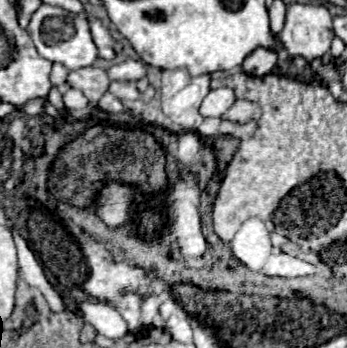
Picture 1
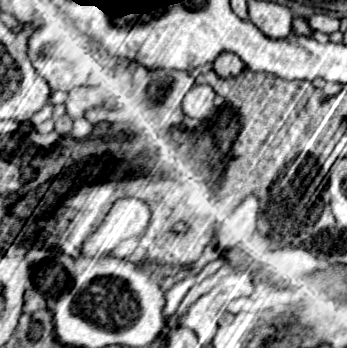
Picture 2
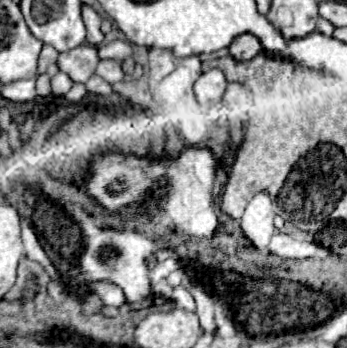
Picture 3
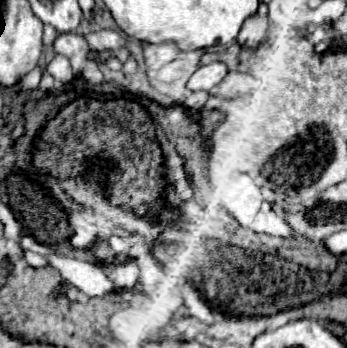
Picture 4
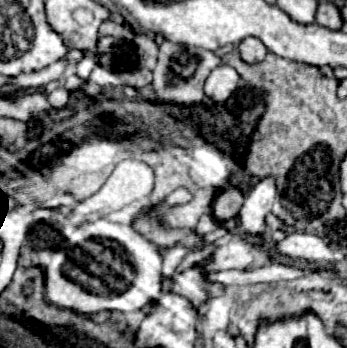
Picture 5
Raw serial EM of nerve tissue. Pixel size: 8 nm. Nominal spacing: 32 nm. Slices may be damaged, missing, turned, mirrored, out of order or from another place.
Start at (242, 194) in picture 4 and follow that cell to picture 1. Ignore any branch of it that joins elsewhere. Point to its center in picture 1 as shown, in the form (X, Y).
(251, 245)

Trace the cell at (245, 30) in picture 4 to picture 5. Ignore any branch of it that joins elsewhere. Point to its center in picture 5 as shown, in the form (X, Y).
(252, 50)

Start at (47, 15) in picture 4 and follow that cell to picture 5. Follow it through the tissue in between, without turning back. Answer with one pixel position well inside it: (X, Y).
(69, 11)

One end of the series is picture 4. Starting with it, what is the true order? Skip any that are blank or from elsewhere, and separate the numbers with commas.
4, 1, 3, 2, 5

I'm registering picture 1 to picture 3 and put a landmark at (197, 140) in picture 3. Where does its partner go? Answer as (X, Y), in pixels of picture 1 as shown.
(191, 160)

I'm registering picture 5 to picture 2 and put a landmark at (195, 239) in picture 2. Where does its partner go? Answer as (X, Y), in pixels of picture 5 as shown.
(193, 207)

